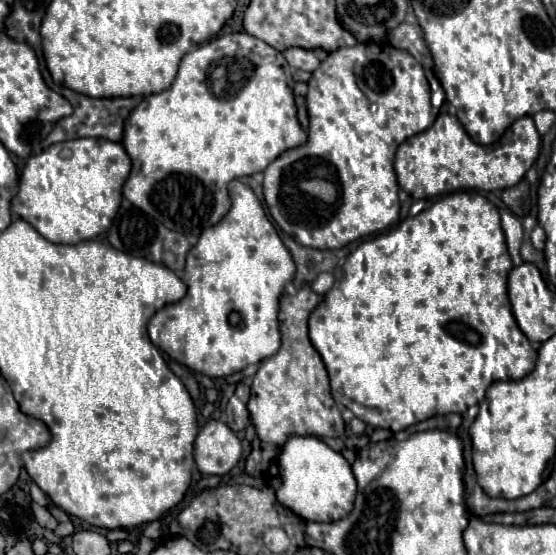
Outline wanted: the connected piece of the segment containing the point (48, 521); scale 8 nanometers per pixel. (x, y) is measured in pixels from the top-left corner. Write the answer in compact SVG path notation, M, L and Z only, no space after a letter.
M32 502L32 512L34 512L34 518L36 522L42 526L42 528L48 528L48 530L54 530L58 526L58 522L54 520L54 516L44 508L44 506L38 506L36 502Z

